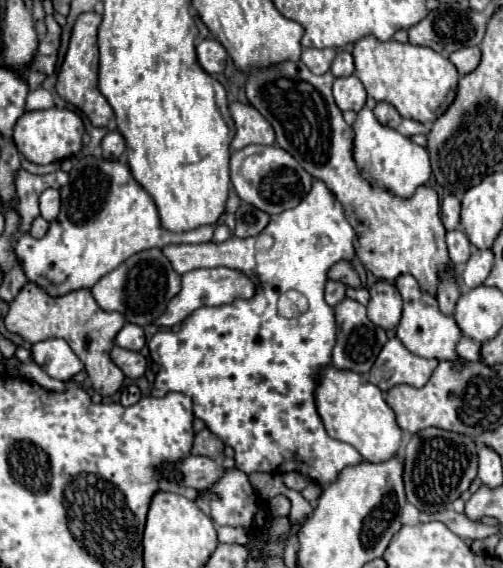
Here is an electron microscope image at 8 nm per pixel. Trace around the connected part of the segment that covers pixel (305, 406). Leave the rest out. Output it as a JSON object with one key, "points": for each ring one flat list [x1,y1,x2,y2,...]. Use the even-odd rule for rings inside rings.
{"points":[[313,181,311,193,295,209,273,215,263,233,273,237,273,245,267,249,257,247,257,237,231,237,223,243,209,241,201,245,169,245,163,249,179,275,205,265,221,265,245,273,255,283,255,297,237,299,221,307,201,307,185,319,179,331,155,333,149,341,149,351,161,369,155,377,153,395,163,397,171,391,189,395,193,399,195,417,203,419,205,425,225,441,225,445,233,447,237,469,245,473,301,471,325,487,333,483,345,467,363,461,355,447,327,435,315,405,315,387,319,383,321,371,331,363,337,331,334,308,324,300,327,272,334,263,340,260,352,261,356,257,353,247,355,231,347,223,343,207,339,201,335,201,335,197,331,197,331,191,323,185,323,181],[289,289,301,291,309,301,309,309,295,319,285,319,277,311,279,295]]}

